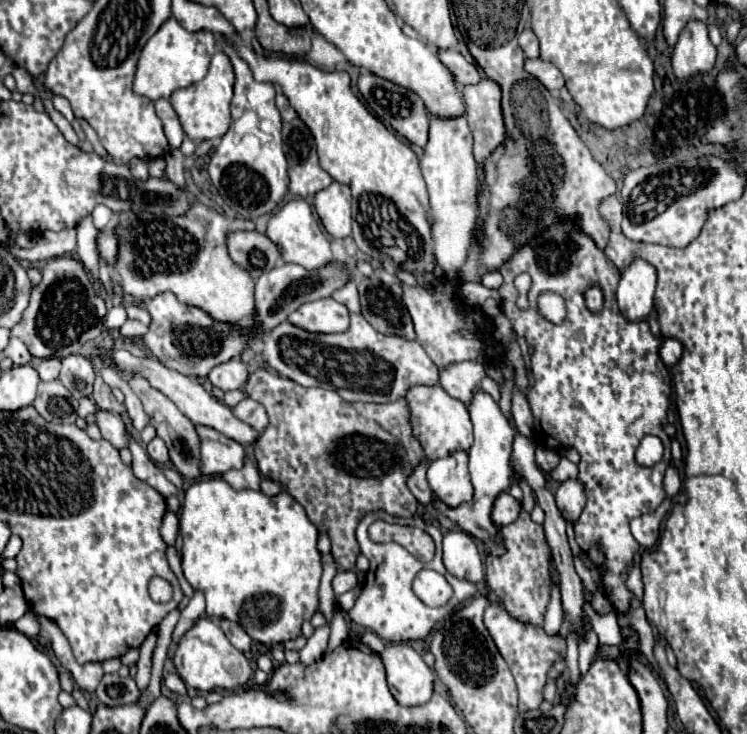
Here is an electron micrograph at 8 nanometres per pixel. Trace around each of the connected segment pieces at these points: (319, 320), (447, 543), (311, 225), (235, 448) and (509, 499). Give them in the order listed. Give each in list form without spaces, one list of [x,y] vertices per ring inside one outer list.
[[[316,299],[304,303],[292,313],[292,323],[316,333],[340,333],[348,329],[348,309],[334,299]]]
[[[464,531],[444,535],[444,565],[448,573],[478,583],[484,579],[484,565],[474,539]]]
[[[294,199],[294,201],[286,203],[280,211],[276,211],[272,215],[272,219],[268,221],[266,235],[272,239],[272,243],[276,243],[282,261],[302,265],[308,271],[314,271],[314,269],[320,269],[320,267],[326,267],[328,263],[332,263],[330,241],[324,233],[322,225],[314,217],[310,205],[304,199]]]
[[[198,425],[200,445],[202,445],[202,473],[216,477],[224,475],[230,469],[244,467],[246,451],[240,443],[234,439],[228,439],[226,435],[218,433],[216,429]]]
[[[500,493],[492,507],[490,519],[494,525],[502,527],[502,525],[512,523],[518,517],[518,513],[520,513],[520,503],[510,493]]]

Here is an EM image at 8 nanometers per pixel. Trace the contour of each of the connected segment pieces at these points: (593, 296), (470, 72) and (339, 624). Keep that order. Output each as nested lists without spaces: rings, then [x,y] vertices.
[[[590,287],[586,291],[586,305],[590,311],[600,311],[602,309],[602,291],[598,287]]]
[[[446,49],[446,51],[438,51],[440,61],[452,71],[452,75],[456,77],[458,85],[474,85],[480,83],[480,71],[474,63],[468,63],[456,49]]]
[[[334,611],[332,621],[330,623],[330,636],[328,640],[328,648],[326,653],[332,652],[349,639],[348,626],[343,617],[342,611]]]

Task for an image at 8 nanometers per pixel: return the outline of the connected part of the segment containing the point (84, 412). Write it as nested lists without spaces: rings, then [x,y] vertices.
[[[83,397],[79,400],[79,406],[77,409],[77,415],[85,418],[90,414],[94,414],[97,410],[95,402],[89,397]]]

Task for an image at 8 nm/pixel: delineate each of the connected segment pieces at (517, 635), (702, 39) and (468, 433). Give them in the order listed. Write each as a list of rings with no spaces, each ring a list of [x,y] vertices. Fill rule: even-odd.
[[[496,601],[496,603],[490,603],[486,607],[486,613],[484,613],[484,623],[498,647],[498,651],[502,653],[504,661],[508,663],[514,679],[516,679],[516,685],[518,685],[518,695],[520,695],[520,701],[518,701],[518,709],[520,711],[530,711],[530,709],[538,709],[538,705],[544,701],[542,699],[542,691],[546,687],[546,683],[550,681],[550,669],[552,665],[560,659],[560,657],[566,657],[566,637],[560,637],[560,635],[548,635],[542,627],[536,627],[536,625],[530,625],[530,623],[524,623],[524,621],[518,621],[516,617],[508,615],[506,607]]]
[[[690,19],[674,45],[672,53],[674,75],[680,81],[686,81],[696,73],[710,71],[714,67],[714,61],[716,61],[716,47],[708,37],[706,23]]]
[[[416,385],[408,389],[406,403],[410,409],[410,423],[412,423],[412,433],[420,441],[426,457],[438,459],[446,457],[458,449],[468,451],[474,437],[472,437],[472,421],[468,415],[466,405],[460,399],[452,399],[440,385]]]

